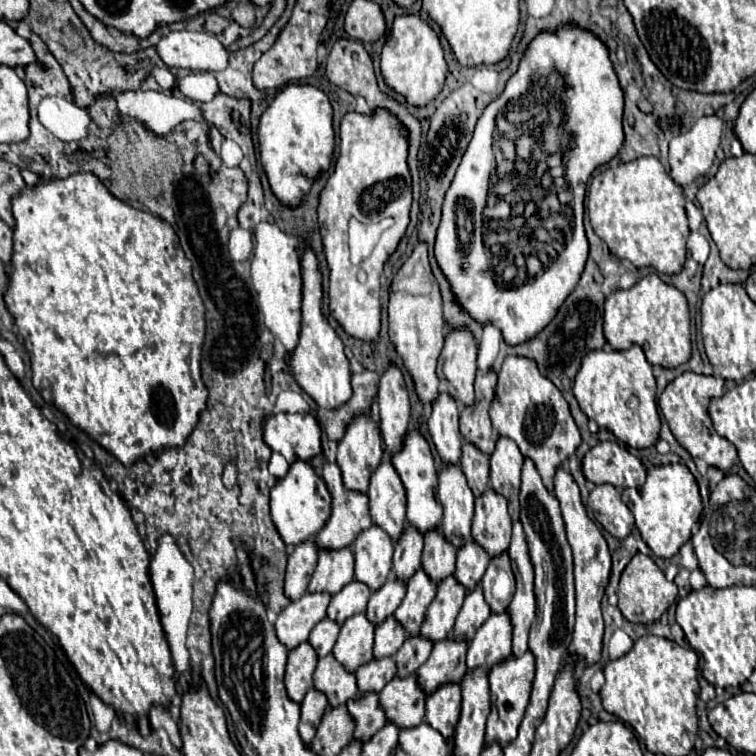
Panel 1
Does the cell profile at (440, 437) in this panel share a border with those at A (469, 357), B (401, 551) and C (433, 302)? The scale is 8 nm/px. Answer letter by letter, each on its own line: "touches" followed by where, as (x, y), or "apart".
A: touches (452, 397)
B: apart
C: touches (436, 397)

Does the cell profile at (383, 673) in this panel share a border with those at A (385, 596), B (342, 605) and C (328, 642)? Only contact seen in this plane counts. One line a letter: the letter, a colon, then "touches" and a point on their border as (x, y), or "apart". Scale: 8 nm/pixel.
A: apart
B: apart
C: apart

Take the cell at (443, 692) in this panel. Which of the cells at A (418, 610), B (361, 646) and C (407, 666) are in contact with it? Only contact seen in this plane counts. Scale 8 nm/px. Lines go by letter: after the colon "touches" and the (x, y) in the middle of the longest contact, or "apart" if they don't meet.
A: apart
B: apart
C: apart

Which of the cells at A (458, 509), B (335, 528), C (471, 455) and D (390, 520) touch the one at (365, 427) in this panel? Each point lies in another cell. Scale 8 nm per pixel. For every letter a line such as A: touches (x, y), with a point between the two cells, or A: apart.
A: apart
B: touches (343, 481)
C: apart
D: touches (372, 472)

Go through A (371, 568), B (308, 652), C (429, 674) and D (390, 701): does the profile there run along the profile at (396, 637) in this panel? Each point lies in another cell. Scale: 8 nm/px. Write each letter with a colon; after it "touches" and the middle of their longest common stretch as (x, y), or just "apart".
A: apart
B: apart
C: apart
D: apart

